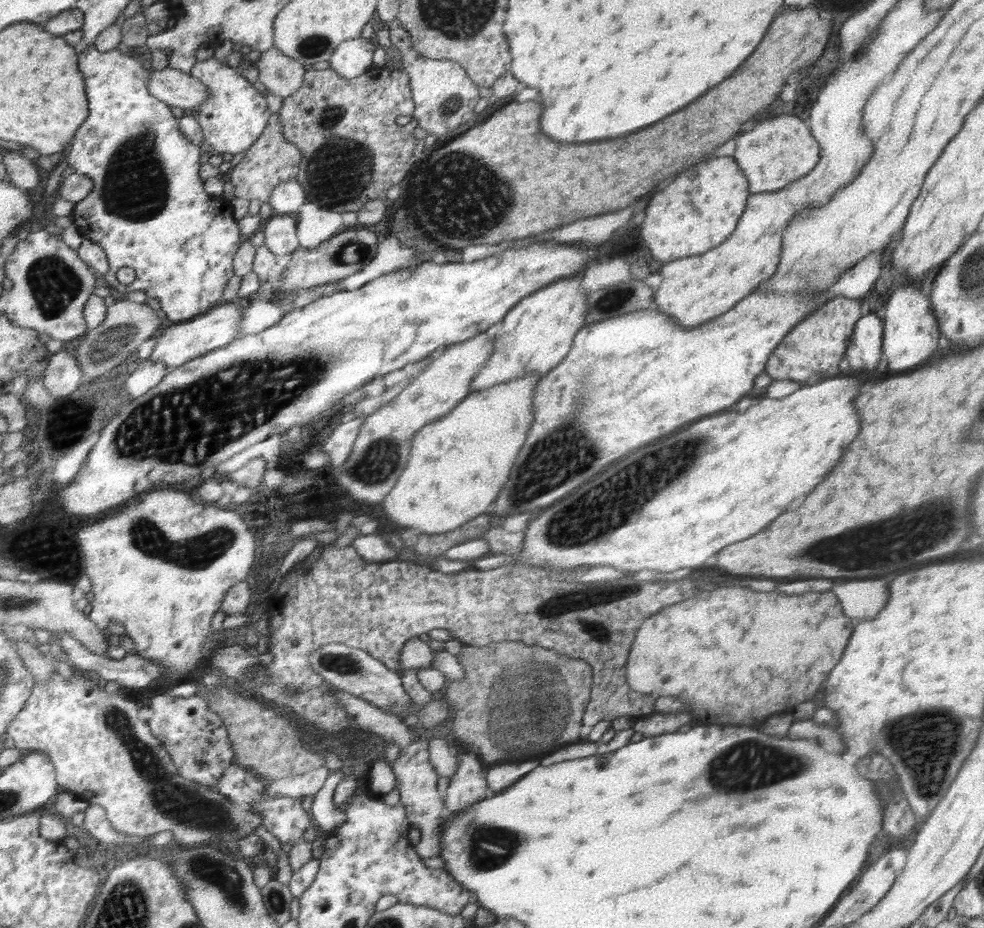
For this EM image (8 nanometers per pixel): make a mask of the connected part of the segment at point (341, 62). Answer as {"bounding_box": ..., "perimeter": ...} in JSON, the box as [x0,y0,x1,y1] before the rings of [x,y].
{"bounding_box":[328,37,374,78],"perimeter":[[[356,37],[340,43],[328,61],[341,77],[356,78],[372,66],[372,54],[374,46],[368,39]]]}

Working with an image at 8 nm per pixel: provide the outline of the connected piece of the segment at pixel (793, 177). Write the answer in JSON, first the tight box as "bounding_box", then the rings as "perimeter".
{"bounding_box":[734,116,821,193],"perimeter":[[[780,116],[768,121],[760,118],[760,124],[754,130],[740,134],[734,158],[738,160],[740,168],[747,177],[751,193],[771,193],[800,180],[808,175],[821,158],[820,146],[812,138],[810,128],[796,116]]]}

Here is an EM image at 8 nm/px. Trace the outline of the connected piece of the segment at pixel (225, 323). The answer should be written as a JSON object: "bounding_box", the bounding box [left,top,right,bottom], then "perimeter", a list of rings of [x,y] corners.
{"bounding_box":[149,301,243,370],"perimeter":[[[238,301],[226,302],[226,304],[208,311],[205,315],[190,319],[184,324],[176,324],[158,335],[158,344],[149,360],[166,363],[170,370],[184,367],[184,364],[190,363],[200,356],[205,356],[217,348],[224,348],[232,344],[240,334],[242,317],[243,308],[240,303],[238,304]]]}

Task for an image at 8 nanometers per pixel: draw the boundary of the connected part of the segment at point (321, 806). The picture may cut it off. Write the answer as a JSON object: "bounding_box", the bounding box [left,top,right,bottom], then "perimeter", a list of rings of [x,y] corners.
{"bounding_box":[309,768,346,832],"perimeter":[[[342,768],[330,772],[322,788],[312,796],[309,814],[312,823],[320,831],[330,832],[345,821],[346,813],[343,808],[336,808],[333,801],[335,788],[342,779]]]}

